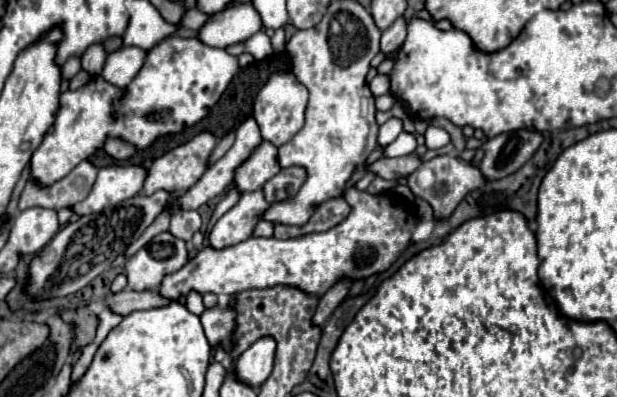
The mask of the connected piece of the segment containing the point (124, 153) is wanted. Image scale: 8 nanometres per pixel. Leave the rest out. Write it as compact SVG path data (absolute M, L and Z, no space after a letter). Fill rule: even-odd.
M106 140L104 152L108 156L112 156L114 160L126 160L126 158L130 158L136 152L136 148L126 144L126 142L122 142L122 140Z

